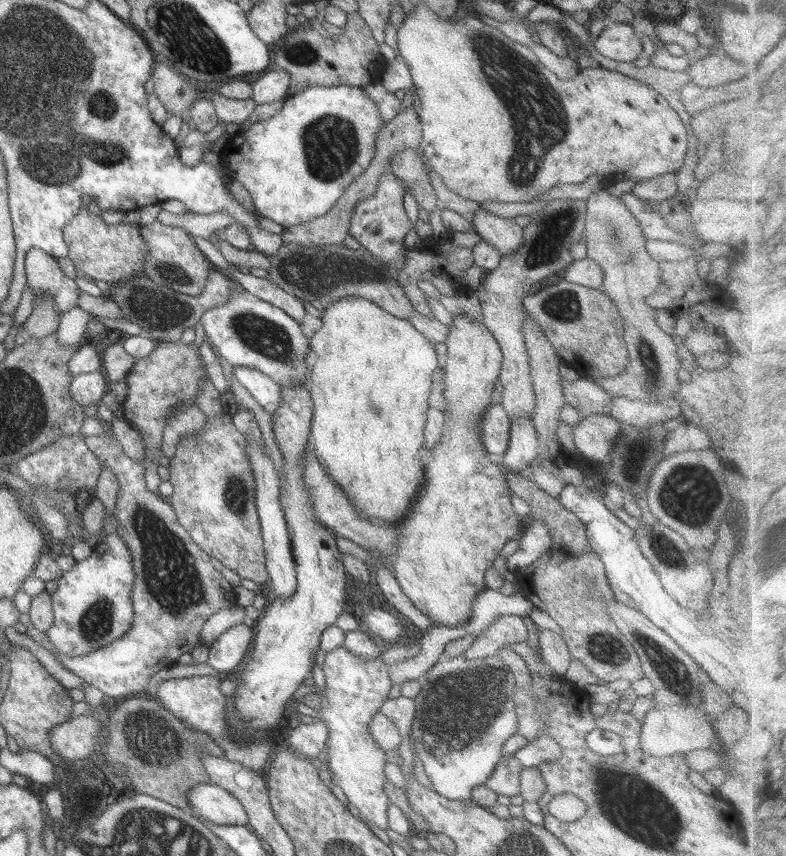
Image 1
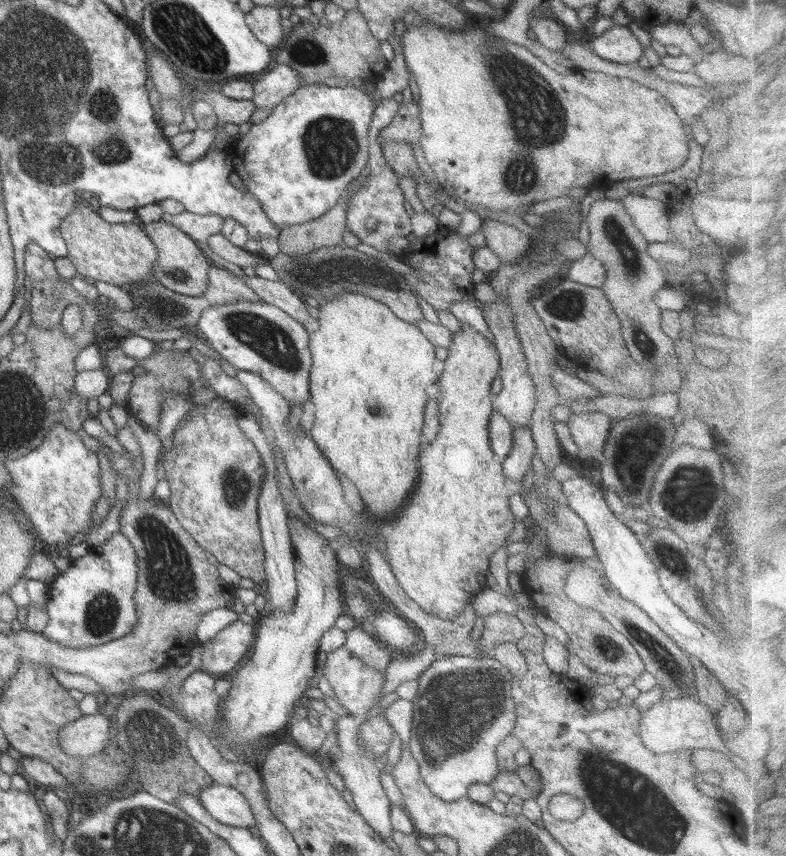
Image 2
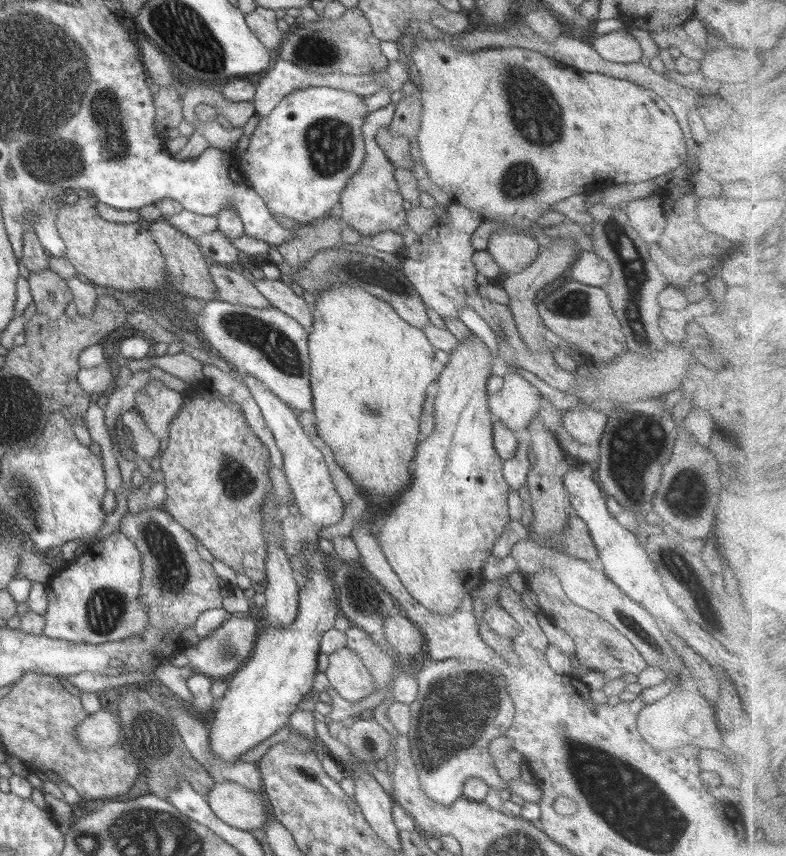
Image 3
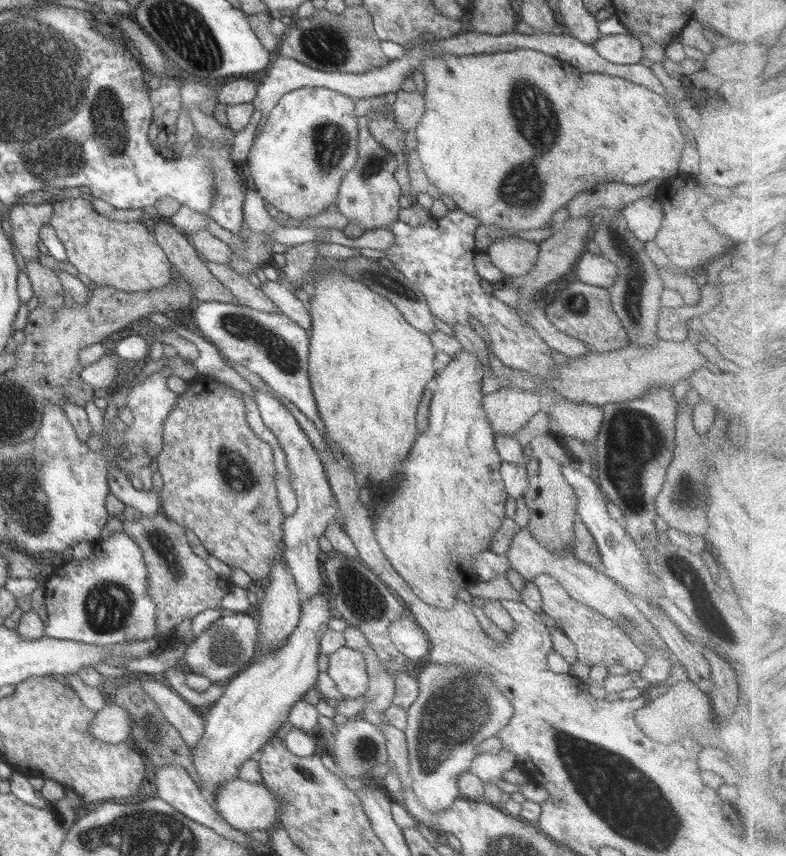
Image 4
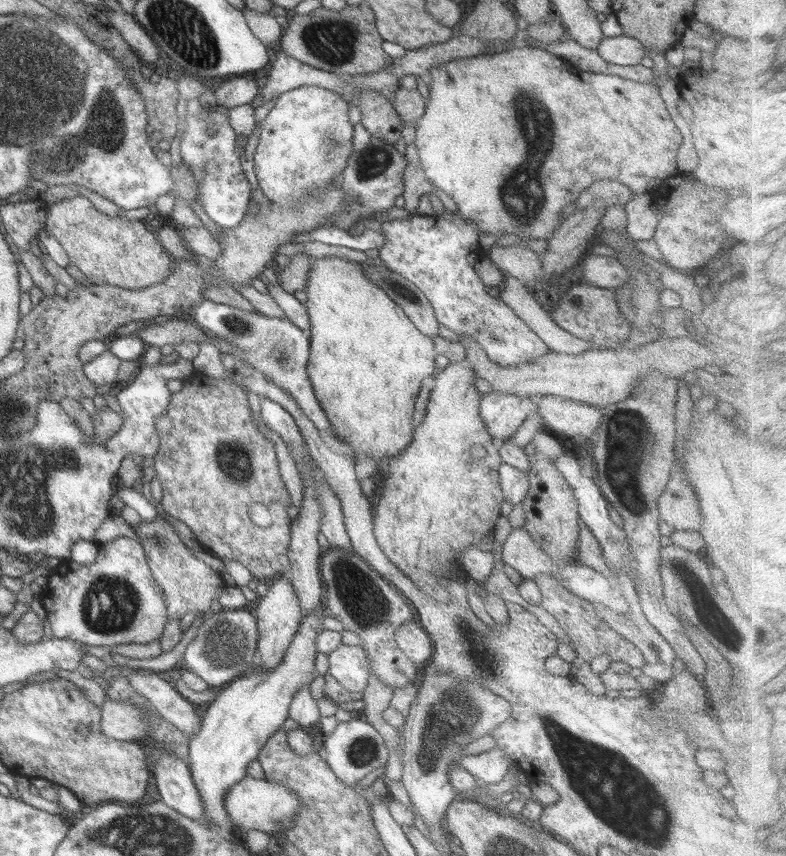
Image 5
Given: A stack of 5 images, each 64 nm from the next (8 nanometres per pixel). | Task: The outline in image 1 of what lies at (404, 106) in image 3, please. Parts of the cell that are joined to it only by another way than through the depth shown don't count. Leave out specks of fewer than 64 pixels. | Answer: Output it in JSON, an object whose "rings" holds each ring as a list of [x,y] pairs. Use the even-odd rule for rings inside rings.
{"rings":[[[413,106],[402,108],[401,111],[392,120],[388,121],[380,132],[378,133],[378,140],[375,144],[375,156],[372,159],[370,166],[360,174],[359,177],[354,179],[354,182],[344,191],[344,194],[336,201],[334,205],[325,215],[316,217],[308,222],[297,224],[296,226],[290,226],[285,228],[281,233],[283,244],[298,244],[298,246],[314,246],[314,244],[341,244],[349,233],[351,225],[350,217],[354,213],[354,207],[356,203],[360,203],[360,200],[368,195],[374,193],[378,181],[380,181],[380,175],[382,173],[390,172],[390,155],[394,151],[400,151],[400,149],[412,148],[417,149],[422,142],[422,123],[419,119],[419,115]]]}

